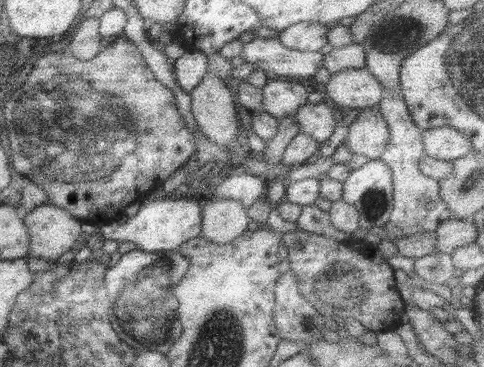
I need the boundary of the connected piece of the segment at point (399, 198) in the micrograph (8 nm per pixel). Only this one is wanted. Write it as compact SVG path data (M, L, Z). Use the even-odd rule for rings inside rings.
M383 91L377 108L385 120L388 138L385 149L378 155L389 171L392 179L392 207L388 222L408 236L417 232L434 231L437 224L450 218L449 210L440 200L438 180L423 175L418 168L422 153L422 129L410 118L400 91Z

